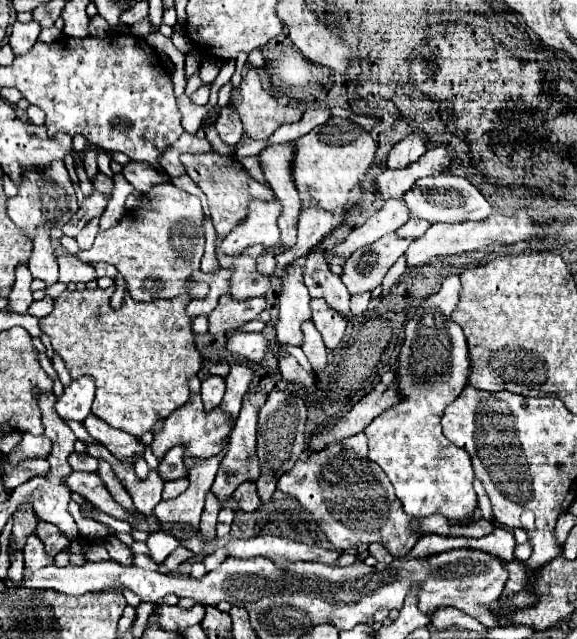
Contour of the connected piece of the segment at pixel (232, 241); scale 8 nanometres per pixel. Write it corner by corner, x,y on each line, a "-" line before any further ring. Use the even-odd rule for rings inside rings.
253,198
247,206
247,216
237,224
229,236
219,240
219,250
231,258
239,256
249,246
261,244
265,250
281,248
281,232
277,220
281,216
281,202
269,200
263,202

